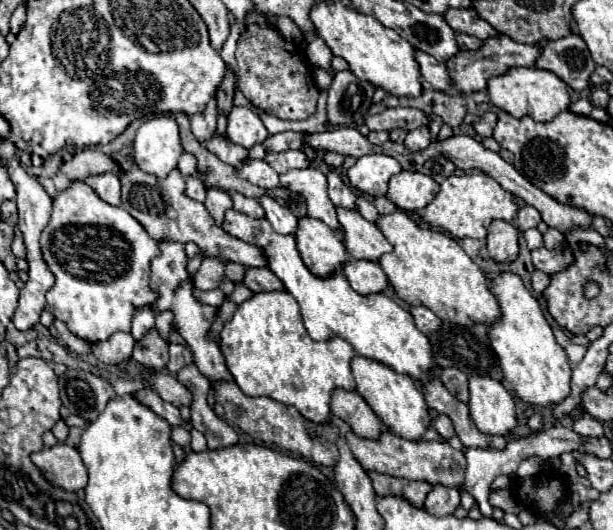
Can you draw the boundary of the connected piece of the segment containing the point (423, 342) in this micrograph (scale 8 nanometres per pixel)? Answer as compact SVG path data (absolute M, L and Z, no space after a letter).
M229 210L225 214L223 230L241 240L249 240L249 244L265 244L265 252L269 252L269 270L279 276L287 292L299 302L305 328L313 340L331 340L335 336L341 336L357 344L357 348L353 350L359 356L381 362L399 374L411 376L413 380L427 384L431 376L435 376L437 364L429 338L421 330L417 330L413 316L397 302L393 302L385 294L357 294L349 286L343 272L337 272L329 278L313 276L295 248L295 238L273 232L267 220L253 220L237 210Z

